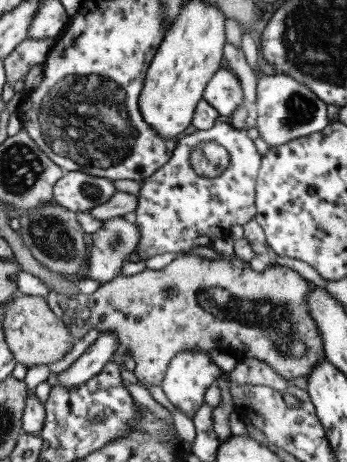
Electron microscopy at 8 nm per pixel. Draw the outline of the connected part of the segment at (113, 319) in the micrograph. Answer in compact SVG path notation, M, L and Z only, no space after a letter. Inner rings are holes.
M183 254L178 255L162 270L144 269L134 276L121 275L111 282L101 284L92 295L87 296L86 305L80 307L85 313L84 318L79 322L78 328L75 328L75 332L70 334L72 338L80 339L90 330L96 329L99 334L111 333L116 336L120 346L127 348L136 362L135 378L146 387L161 385L170 360L178 352L210 351L220 346L222 340L218 338L224 338L228 344L232 344L232 348L236 348L234 342L242 342L240 352L244 350L244 354L239 354L241 358L250 358L256 352L257 359L266 360L278 375L289 381L298 376L308 378L314 366L326 359L322 336L309 316L307 295L311 286L314 284L286 266L276 264L274 268L268 266L264 272L255 272L250 264L239 259L208 260L198 255ZM206 304L224 304L224 310L232 308L234 312L238 312L240 308L240 331L236 320L224 322L220 316L216 316L214 310L206 308Z

